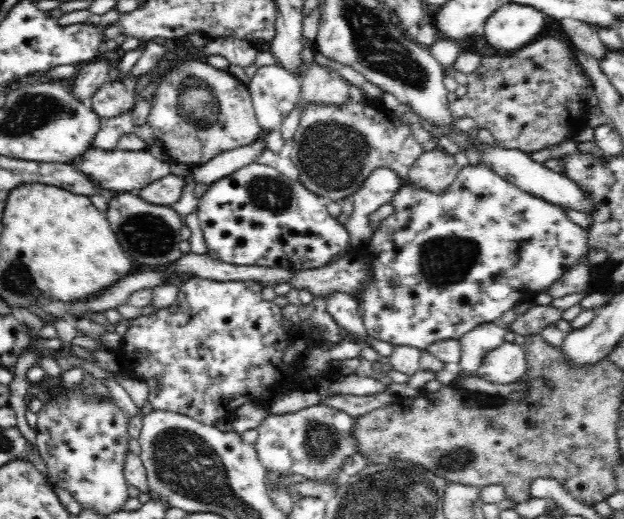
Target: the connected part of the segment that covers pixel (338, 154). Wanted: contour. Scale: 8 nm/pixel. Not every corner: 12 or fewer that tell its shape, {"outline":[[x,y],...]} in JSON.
{"outline":[[369,98],[307,103],[298,181],[351,198],[379,166],[407,180],[424,152]]}

